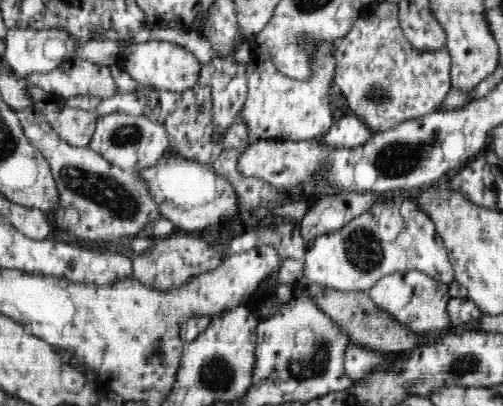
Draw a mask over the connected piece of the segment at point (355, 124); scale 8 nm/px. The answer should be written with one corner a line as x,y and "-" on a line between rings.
341,113
337,115
321,140
324,140
326,145
338,148
356,148
362,146
372,135
372,130
360,120
358,115

